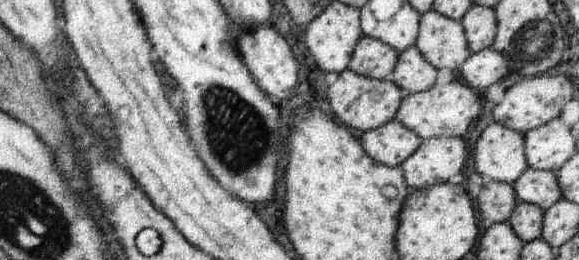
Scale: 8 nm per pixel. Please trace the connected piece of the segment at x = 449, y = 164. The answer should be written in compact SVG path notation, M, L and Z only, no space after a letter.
M441 136L422 139L417 151L400 168L410 189L420 190L447 184L449 177L464 173L465 159L465 137Z

